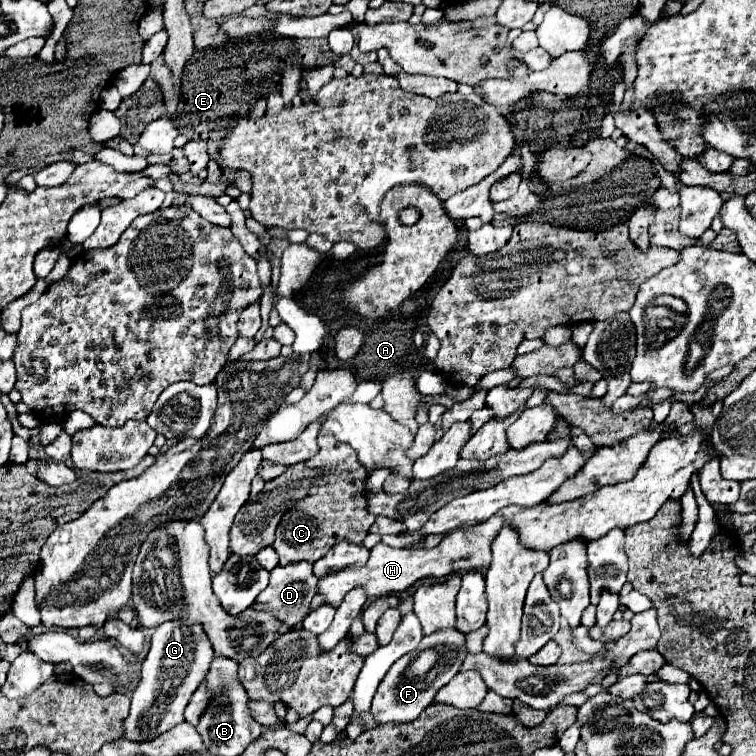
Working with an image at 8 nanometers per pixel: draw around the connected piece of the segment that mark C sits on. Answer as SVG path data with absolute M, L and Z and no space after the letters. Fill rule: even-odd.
M320 435L318 443L320 451L306 461L306 467L322 467L324 473L320 475L320 483L312 485L308 497L284 513L284 519L276 529L276 541L272 547L280 557L280 565L292 565L298 561L316 563L326 555L328 547L338 541L362 543L376 519L366 511L364 497L360 495L360 483L366 477L366 469L358 463L356 451L346 443L332 439L332 435Z

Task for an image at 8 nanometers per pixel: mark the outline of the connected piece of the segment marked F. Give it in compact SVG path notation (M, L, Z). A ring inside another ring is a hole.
M452 629L452 631L438 631L438 635L424 637L420 641L420 645L416 647L416 651L400 657L390 667L390 671L386 673L386 677L380 681L378 691L374 695L374 701L372 701L372 707L370 707L370 713L376 719L376 723L384 725L384 723L410 723L410 721L414 721L432 703L436 691L442 685L446 685L458 673L460 663L464 661L464 655L466 655L464 633L460 633L456 629ZM426 649L434 649L436 651L436 663L430 669L426 669L426 671L420 671L416 667L414 673L412 673L412 669L410 669L412 663Z

